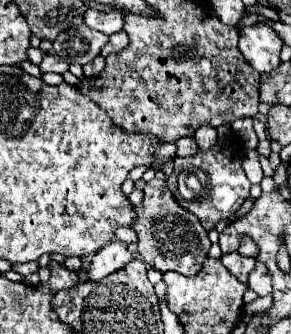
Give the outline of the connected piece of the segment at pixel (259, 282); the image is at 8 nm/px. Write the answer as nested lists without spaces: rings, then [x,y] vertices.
[[[261,261],[256,262],[255,269],[249,275],[249,289],[253,289],[257,295],[271,293],[271,275]]]

